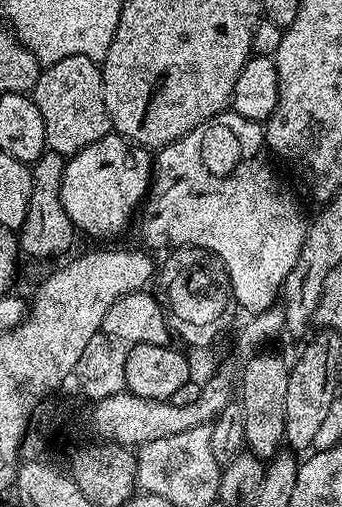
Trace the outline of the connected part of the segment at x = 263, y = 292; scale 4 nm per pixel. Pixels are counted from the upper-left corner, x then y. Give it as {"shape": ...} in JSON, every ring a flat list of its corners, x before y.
{"shape":[[223,112,217,114,214,118,209,118,207,122,200,124,192,132,188,132,188,136,184,136,172,144,161,147,161,149,157,151,157,154,152,162,150,185,147,189,146,197,141,203,140,213,136,218,136,226,138,222,138,234,147,242,145,245,147,247,166,246,165,248,195,246,196,248,204,248,208,252,212,252,224,264,224,268,228,272,228,280,232,284,235,303,237,303,241,309,243,306,248,312,247,315,263,314,266,310,271,310,279,301,282,293,282,285,288,276,288,272,292,272,292,267,296,264,296,256,300,256,300,248,304,248,308,222,307,219,302,219,302,210,298,207,298,202,294,199,293,192,285,190,285,188,282,187,281,180,274,175,274,170,270,167,272,158,268,153,266,135,263,127,259,125,259,123,248,120,239,114]]}

